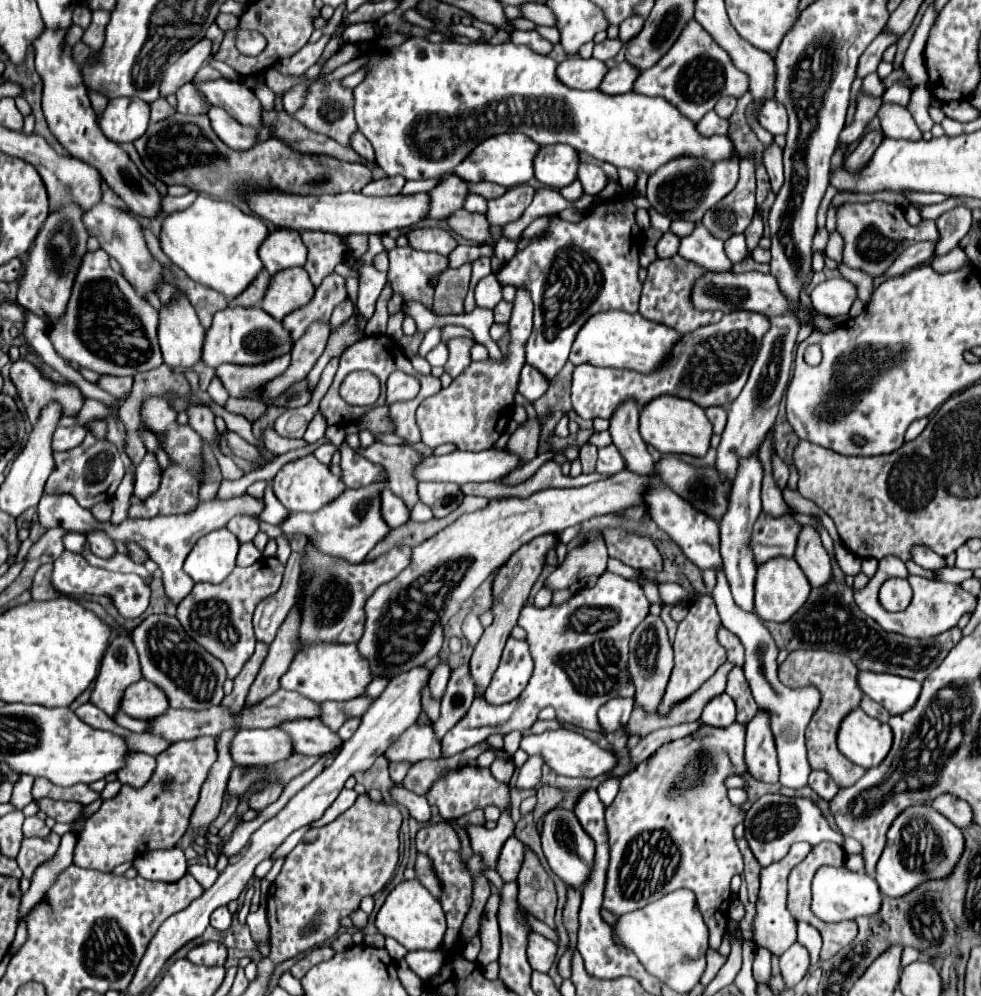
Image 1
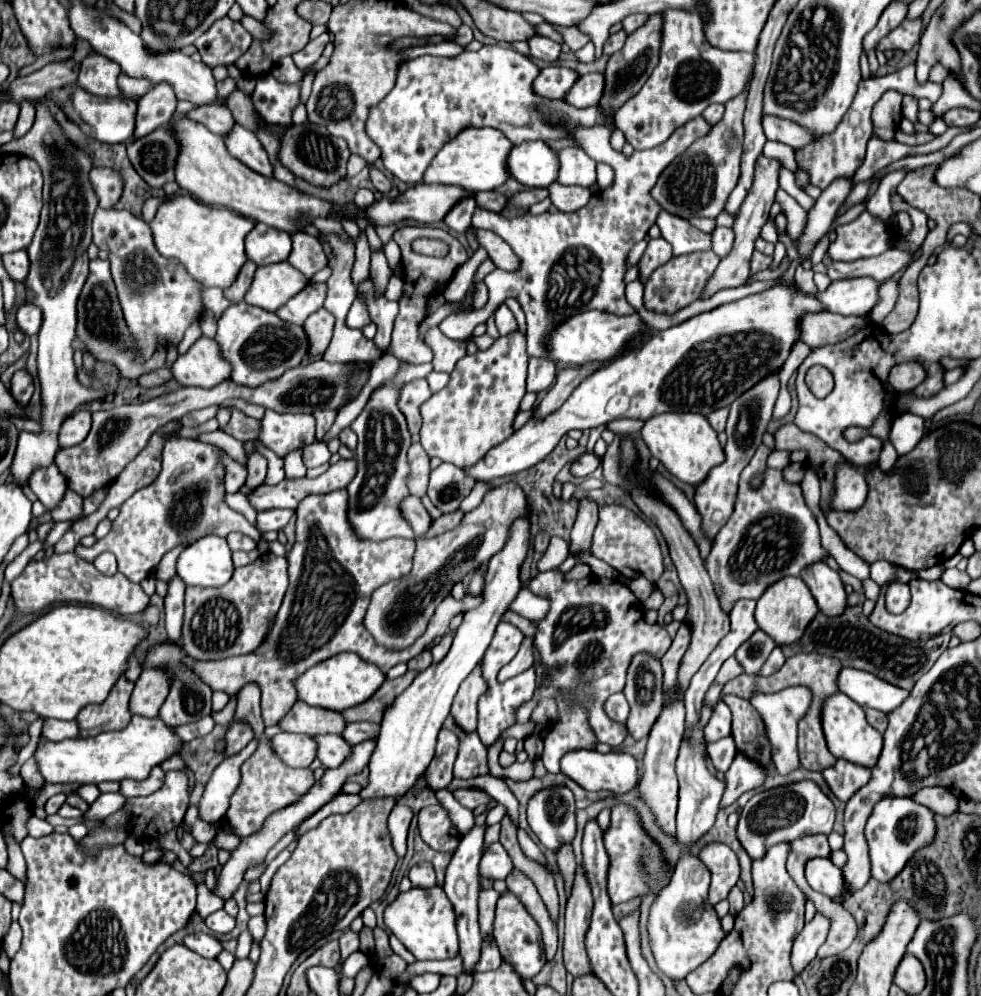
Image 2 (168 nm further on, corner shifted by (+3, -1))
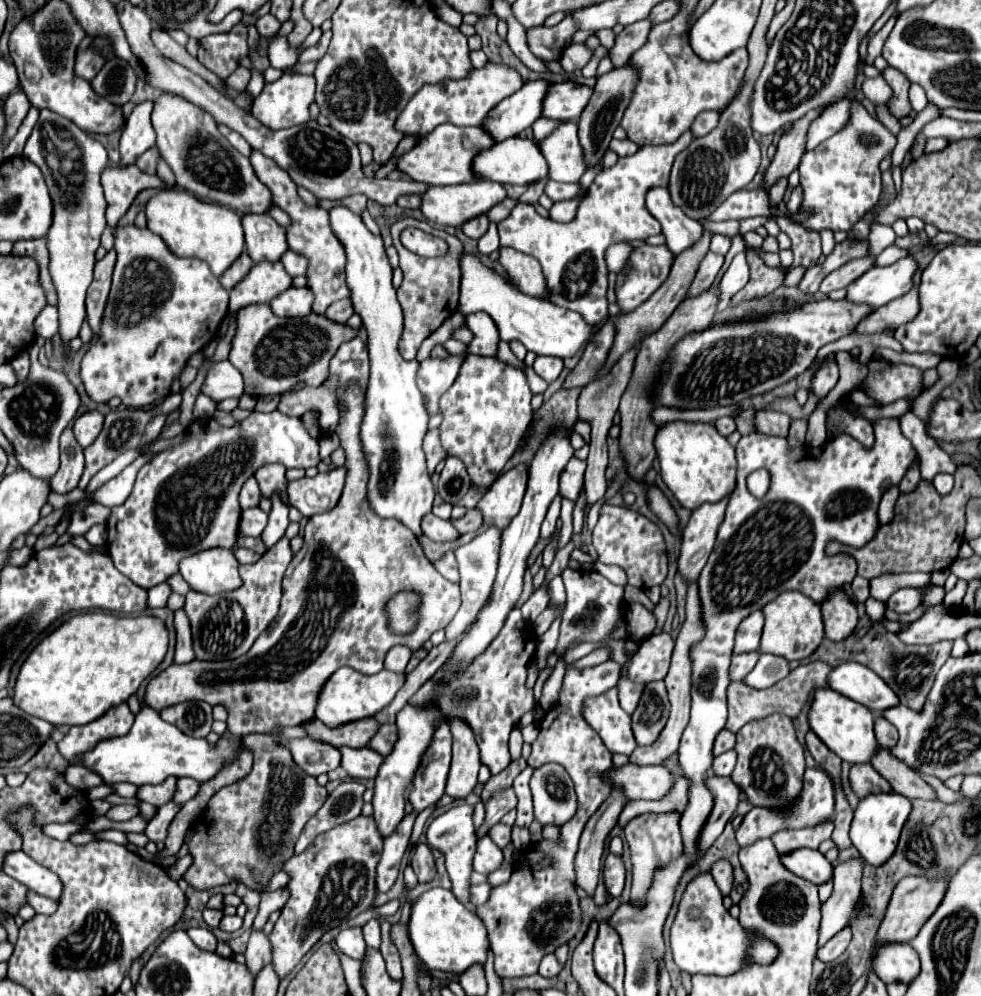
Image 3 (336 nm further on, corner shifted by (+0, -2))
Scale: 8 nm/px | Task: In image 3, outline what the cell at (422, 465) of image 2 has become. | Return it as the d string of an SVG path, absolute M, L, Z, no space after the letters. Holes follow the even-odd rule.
M440 414L429 418L428 430L425 435L425 441L423 441L423 449L425 449L425 455L427 455L429 473L433 473L435 467L437 467L437 463L447 457L447 451L441 447L441 441L439 441L438 427L441 421L442 416Z

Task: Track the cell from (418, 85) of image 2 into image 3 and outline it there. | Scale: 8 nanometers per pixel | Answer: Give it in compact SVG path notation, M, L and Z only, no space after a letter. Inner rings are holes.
M487 63L483 69L473 69L467 79L463 81L441 81L437 85L425 85L421 87L407 107L397 117L397 129L405 135L419 135L425 137L431 129L435 129L441 123L455 123L455 125L481 125L483 119L487 119L487 113L505 97L515 93L523 85L519 73L507 65Z

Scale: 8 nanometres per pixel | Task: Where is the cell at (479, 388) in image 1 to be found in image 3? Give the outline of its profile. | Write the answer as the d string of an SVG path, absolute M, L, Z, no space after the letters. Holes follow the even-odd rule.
M469 355L455 385L443 395L439 407L443 415L441 443L449 455L459 457L477 491L487 491L501 475L501 469L517 451L531 419L531 389L521 369L509 367L493 357Z

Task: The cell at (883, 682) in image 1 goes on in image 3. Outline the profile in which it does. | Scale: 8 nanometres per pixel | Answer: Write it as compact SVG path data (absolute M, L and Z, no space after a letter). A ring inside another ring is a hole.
M855 661L835 667L829 673L827 683L833 691L839 691L841 695L869 707L875 713L881 713L899 703L897 695L879 675Z

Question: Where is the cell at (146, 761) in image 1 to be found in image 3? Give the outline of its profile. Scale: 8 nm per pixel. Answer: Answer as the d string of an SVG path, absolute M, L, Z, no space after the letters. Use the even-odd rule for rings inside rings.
M169 777L165 783L159 783L159 785L141 785L139 791L137 791L137 797L145 803L161 807L161 805L165 805L173 799L175 783L177 783L177 779Z

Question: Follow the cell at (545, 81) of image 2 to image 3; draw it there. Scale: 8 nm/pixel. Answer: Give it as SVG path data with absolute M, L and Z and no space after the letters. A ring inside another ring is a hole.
M543 79L525 83L523 89L495 105L495 111L487 117L487 125L481 125L481 129L493 133L491 137L495 137L497 143L519 135L539 119L547 87L549 83Z

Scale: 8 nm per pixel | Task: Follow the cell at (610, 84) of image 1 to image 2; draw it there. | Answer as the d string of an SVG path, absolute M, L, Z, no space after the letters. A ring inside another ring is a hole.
M594 72L580 76L580 80L566 94L566 100L576 108L588 108L596 106L600 102L600 96L604 96L604 74Z

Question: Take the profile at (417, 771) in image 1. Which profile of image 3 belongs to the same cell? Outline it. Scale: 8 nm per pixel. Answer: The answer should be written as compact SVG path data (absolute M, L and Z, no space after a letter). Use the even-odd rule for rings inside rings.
M359 815L355 821L347 821L327 833L321 833L303 853L291 857L283 865L283 871L291 875L287 885L291 897L269 935L273 943L273 965L281 979L301 961L323 933L331 927L343 925L343 915L347 925L373 903L375 867L381 859L381 851L383 841L373 817Z

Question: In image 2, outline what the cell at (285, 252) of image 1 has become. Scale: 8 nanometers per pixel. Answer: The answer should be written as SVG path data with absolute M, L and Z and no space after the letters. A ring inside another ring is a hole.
M256 224L254 230L246 236L246 256L248 260L256 262L258 266L274 264L274 262L284 262L292 252L292 240L288 232L280 232L278 228L268 228L266 224Z

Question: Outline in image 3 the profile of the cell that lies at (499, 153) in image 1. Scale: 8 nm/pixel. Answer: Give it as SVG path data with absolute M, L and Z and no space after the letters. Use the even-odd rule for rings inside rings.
M443 123L435 127L423 141L419 141L411 151L397 157L395 169L405 173L413 181L421 181L427 185L457 185L473 181L471 173L471 159L481 149L493 145L493 139L477 127L457 127L451 123Z

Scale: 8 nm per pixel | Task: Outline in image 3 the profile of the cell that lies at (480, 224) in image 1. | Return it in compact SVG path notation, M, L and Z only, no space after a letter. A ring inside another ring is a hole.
M501 249L499 263L505 267L511 281L523 293L533 295L537 299L547 299L547 283L543 281L543 271L539 261L515 249Z

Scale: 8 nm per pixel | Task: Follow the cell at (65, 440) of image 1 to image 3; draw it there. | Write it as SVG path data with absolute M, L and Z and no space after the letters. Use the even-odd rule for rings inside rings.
M87 411L75 421L73 431L81 447L89 447L95 441L95 437L99 437L103 429L103 421L105 421L105 415L99 411Z

